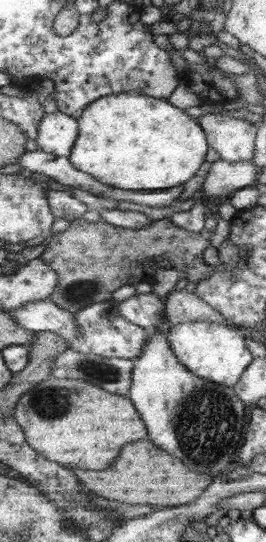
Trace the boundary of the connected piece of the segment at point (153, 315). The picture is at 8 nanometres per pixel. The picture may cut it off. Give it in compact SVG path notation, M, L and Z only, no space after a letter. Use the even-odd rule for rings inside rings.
M136 293L132 298L118 304L118 311L132 324L148 330L166 325L164 298L154 293Z

